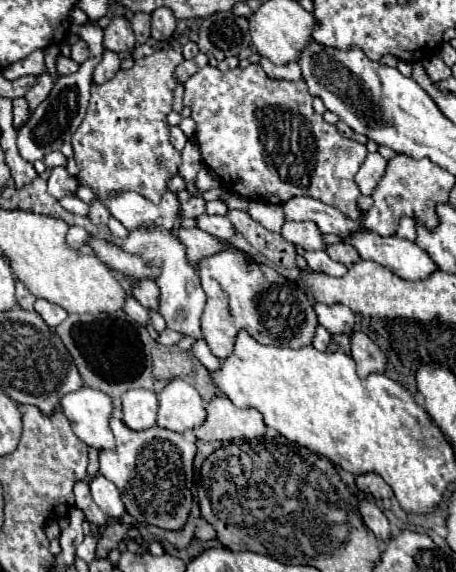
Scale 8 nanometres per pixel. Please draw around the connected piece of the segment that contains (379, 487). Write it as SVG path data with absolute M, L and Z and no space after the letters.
M366 473L356 477L356 485L360 491L376 497L376 499L390 499L392 487L378 475L378 473Z

